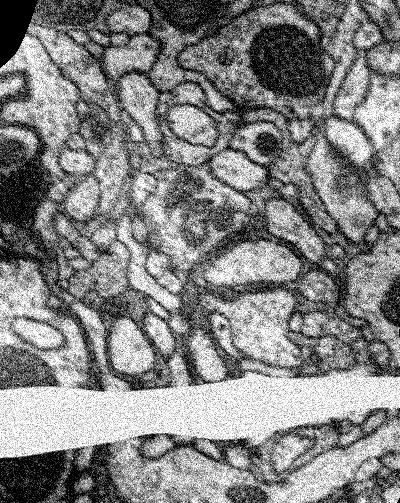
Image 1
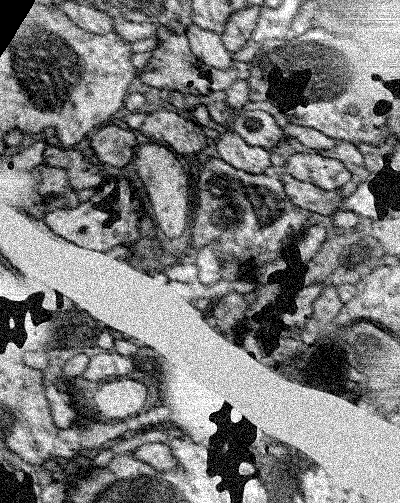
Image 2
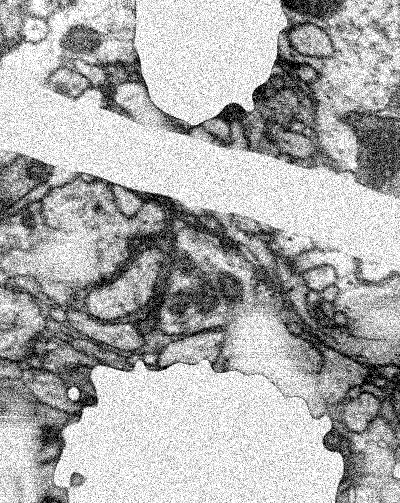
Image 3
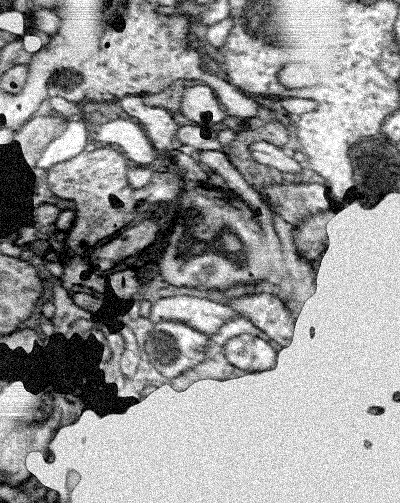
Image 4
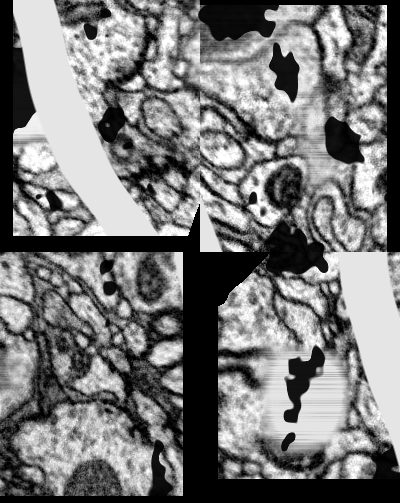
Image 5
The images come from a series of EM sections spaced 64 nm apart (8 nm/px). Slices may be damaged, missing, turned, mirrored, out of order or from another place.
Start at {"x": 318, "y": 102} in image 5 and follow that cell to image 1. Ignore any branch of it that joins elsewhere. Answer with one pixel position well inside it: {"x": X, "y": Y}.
{"x": 299, "y": 130}

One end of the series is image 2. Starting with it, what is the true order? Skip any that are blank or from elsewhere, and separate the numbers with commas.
2, 1, 3, 4, 5

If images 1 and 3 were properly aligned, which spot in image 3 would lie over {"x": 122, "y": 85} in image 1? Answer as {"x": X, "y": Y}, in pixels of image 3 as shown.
{"x": 327, "y": 360}

